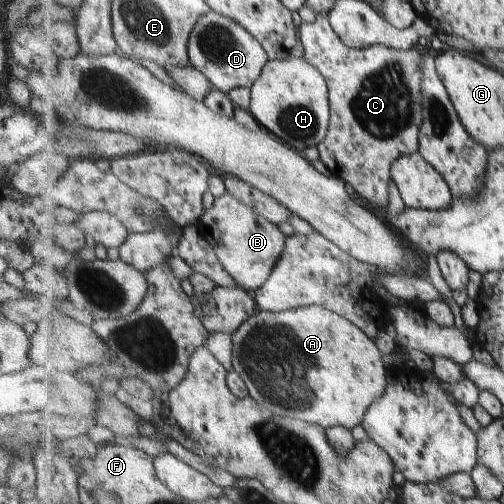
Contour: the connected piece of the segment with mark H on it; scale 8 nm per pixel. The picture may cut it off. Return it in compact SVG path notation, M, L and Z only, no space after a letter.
M291 56L284 61L271 61L252 86L250 111L259 125L267 127L279 138L301 152L317 147L325 138L331 124L330 88L323 74L304 57Z

